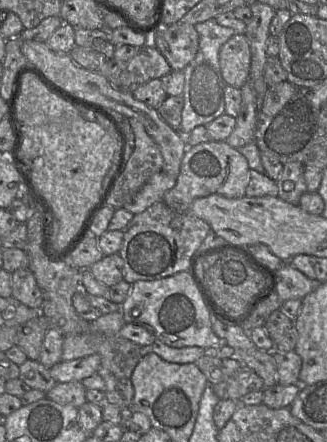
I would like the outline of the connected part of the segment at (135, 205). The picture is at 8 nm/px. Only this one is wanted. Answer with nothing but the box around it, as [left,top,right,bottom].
[124,170,176,215]

